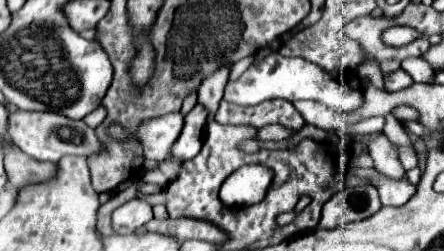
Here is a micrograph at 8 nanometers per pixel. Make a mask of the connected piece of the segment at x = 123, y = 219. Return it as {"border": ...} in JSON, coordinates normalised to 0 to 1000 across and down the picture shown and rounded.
{"border":[[[311,789],[275,813],[252,853],[252,900],[261,932],[297,932],[297,916],[324,900],[333,876],[342,876],[342,821]]]}

